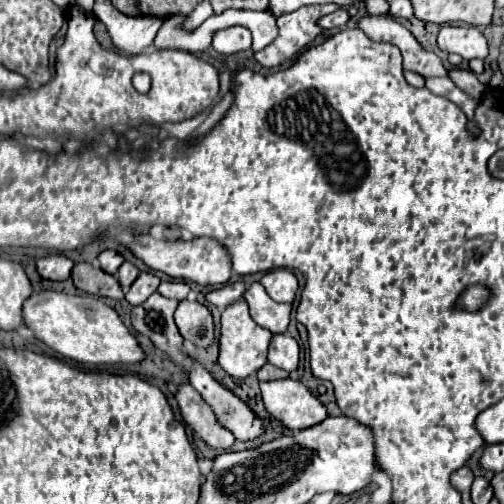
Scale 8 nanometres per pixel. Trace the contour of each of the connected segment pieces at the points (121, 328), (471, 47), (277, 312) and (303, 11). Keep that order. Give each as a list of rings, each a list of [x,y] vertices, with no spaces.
[[[45,290],[33,294],[23,306],[25,326],[51,346],[55,352],[85,364],[139,364],[145,352],[135,336],[121,322],[117,312],[103,304],[97,296],[71,296],[63,292]]]
[[[443,26],[437,44],[447,54],[459,54],[463,60],[487,58],[485,36],[473,26]]]
[[[255,282],[247,288],[245,296],[243,296],[249,304],[251,310],[251,318],[267,328],[273,334],[283,334],[289,328],[289,318],[291,318],[291,304],[279,304],[275,300],[271,300],[265,292],[265,288]]]
[[[313,4],[313,6],[303,6],[303,8],[299,8],[299,10],[295,10],[295,12],[289,12],[289,14],[285,14],[285,16],[281,16],[281,18],[277,18],[277,26],[279,26],[279,36],[267,46],[267,48],[263,48],[261,52],[255,52],[255,60],[261,64],[261,66],[265,66],[265,68],[277,68],[277,66],[281,66],[283,62],[287,62],[287,60],[293,60],[299,52],[303,52],[321,32],[323,32],[323,28],[317,24],[317,20],[319,18],[323,18],[323,16],[327,16],[327,14],[331,14],[331,12],[335,12],[337,8],[341,8],[341,6],[337,6],[337,4]]]

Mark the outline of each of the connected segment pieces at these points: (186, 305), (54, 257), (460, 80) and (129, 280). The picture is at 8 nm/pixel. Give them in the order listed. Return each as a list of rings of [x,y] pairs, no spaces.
[[[189,300],[179,302],[177,312],[175,312],[175,324],[181,336],[193,342],[195,346],[207,348],[215,338],[213,316],[209,308],[199,302],[189,302]]]
[[[51,254],[37,260],[37,272],[47,280],[67,280],[73,268],[73,260],[63,254]]]
[[[451,68],[451,70],[449,70],[449,78],[451,78],[465,94],[469,94],[475,102],[481,100],[483,92],[485,92],[485,88],[487,88],[487,86],[483,86],[483,84],[477,80],[477,76],[475,76],[473,72],[463,70],[463,68]]]
[[[123,262],[123,264],[121,264],[121,268],[117,270],[115,276],[117,276],[117,280],[119,280],[123,292],[129,292],[129,288],[131,288],[131,284],[135,282],[137,274],[139,274],[139,270],[137,270],[131,262]]]

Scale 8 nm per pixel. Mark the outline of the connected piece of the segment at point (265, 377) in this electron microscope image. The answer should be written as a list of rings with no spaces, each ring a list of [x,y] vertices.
[[[265,364],[259,372],[257,372],[257,378],[259,378],[259,382],[271,382],[271,380],[281,380],[281,378],[287,378],[289,374],[285,372],[285,370],[281,370],[281,368],[275,368],[275,366],[271,366],[271,364]]]

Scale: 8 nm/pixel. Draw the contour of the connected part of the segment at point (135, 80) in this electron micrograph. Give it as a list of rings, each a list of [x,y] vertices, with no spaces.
[[[137,72],[132,78],[132,83],[137,91],[146,93],[150,89],[151,78],[147,74],[143,74],[143,72]]]

